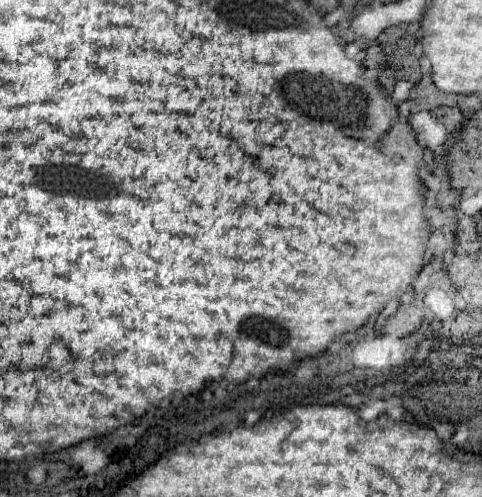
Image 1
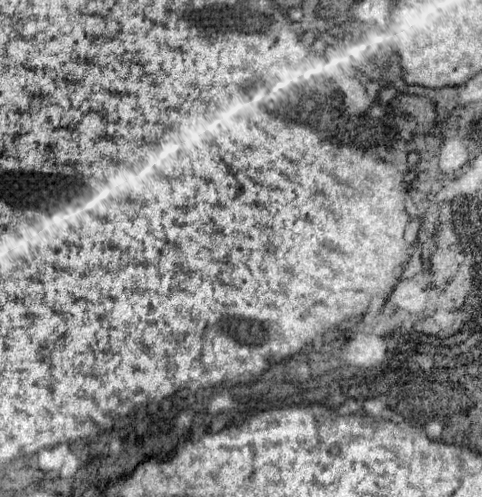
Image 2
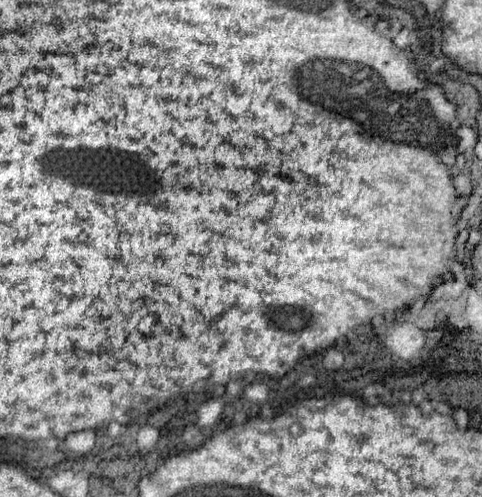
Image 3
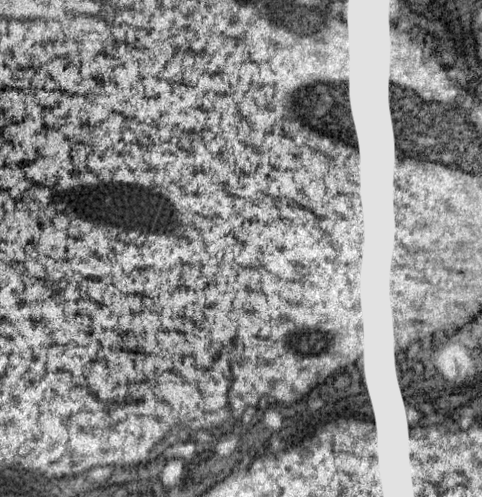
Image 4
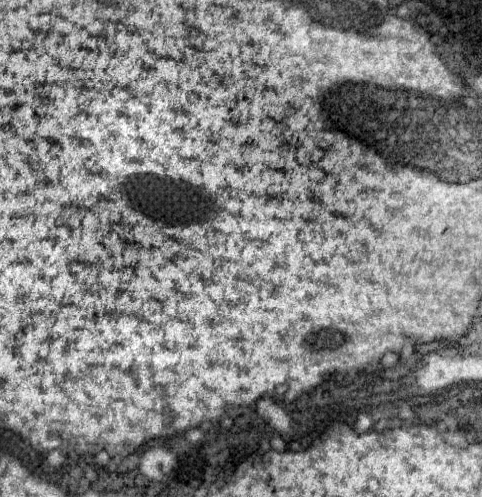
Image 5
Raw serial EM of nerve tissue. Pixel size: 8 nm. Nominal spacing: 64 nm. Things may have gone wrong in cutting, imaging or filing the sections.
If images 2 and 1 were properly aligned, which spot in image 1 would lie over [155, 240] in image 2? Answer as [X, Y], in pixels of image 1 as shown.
[187, 240]

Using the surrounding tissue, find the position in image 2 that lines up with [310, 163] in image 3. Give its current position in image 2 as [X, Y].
[276, 176]

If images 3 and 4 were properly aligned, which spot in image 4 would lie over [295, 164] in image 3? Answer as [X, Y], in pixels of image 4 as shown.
[293, 187]

